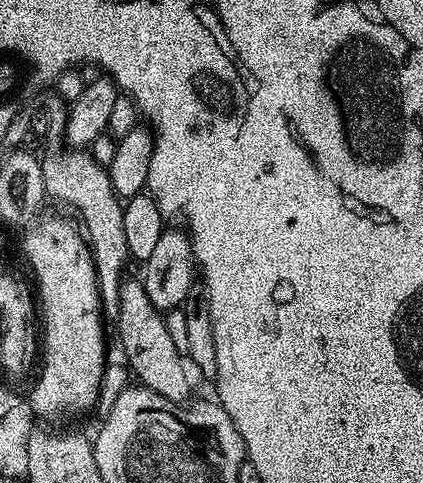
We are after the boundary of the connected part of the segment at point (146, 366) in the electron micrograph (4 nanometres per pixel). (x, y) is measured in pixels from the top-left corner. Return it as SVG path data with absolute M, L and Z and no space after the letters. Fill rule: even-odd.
M125 278L120 285L120 309L114 323L120 326L120 343L124 346L128 367L140 378L137 380L143 386L170 401L184 403L192 391L192 383L188 380L189 368L185 356L174 346L170 332L166 330L164 316L165 312L159 311L154 301L150 301L146 295L146 289L139 278Z

